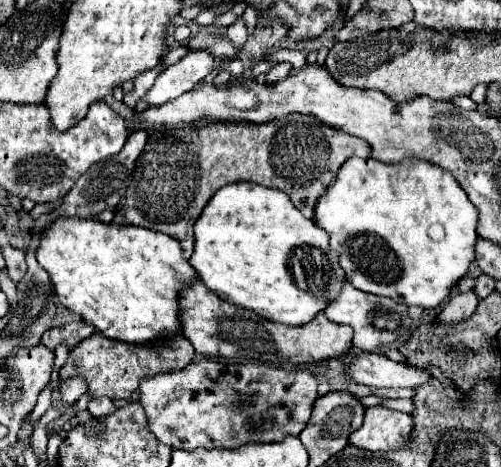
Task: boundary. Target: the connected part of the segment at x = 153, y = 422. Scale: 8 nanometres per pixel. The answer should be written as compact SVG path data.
M201 359L189 363L181 371L145 377L141 379L137 391L151 433L165 445L171 445L173 449L187 449L187 451L199 447L233 449L245 443L275 443L281 441L285 435L299 435L311 417L311 407L313 401L317 399L317 381L311 373L301 369L285 371L285 369L255 365L255 363L231 365L213 359Z

